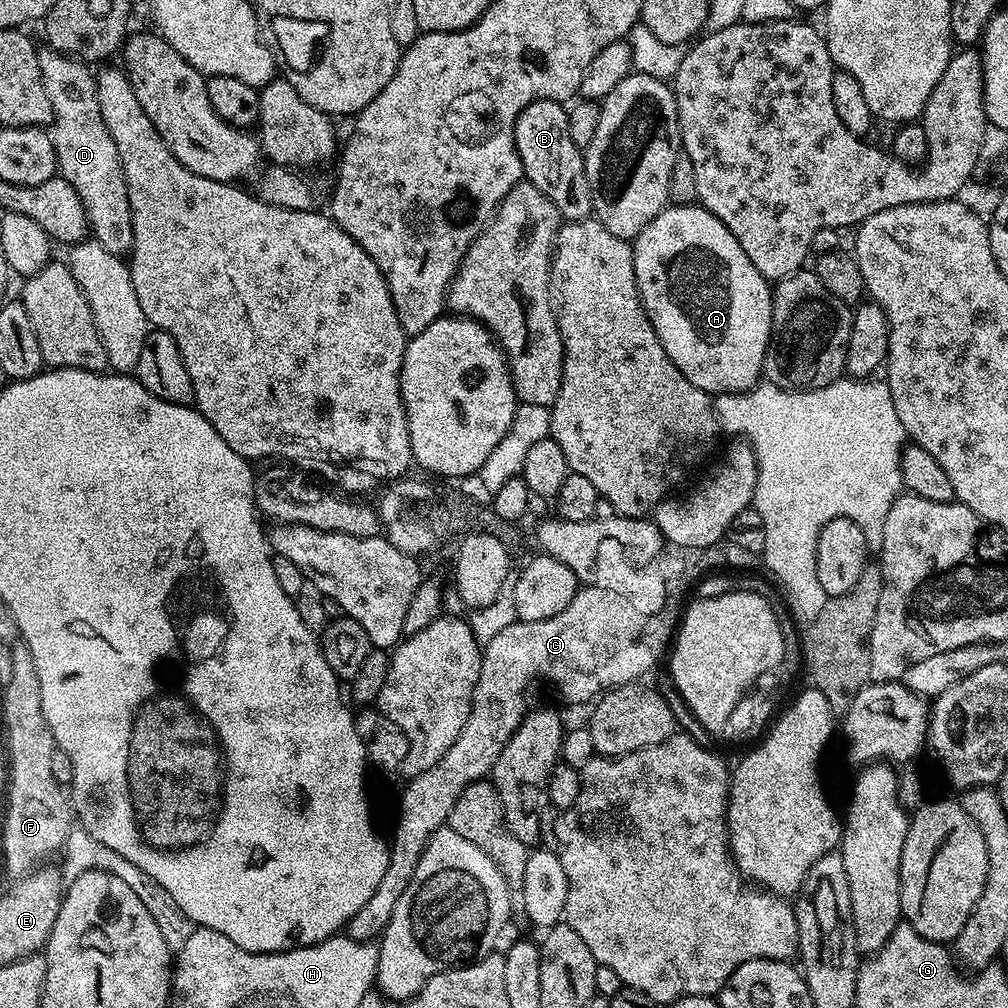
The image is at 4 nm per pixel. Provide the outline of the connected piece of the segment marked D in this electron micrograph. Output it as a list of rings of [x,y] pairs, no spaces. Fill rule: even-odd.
[[[47,46],[41,47],[39,54],[38,66],[42,74],[42,86],[46,86],[46,98],[50,98],[52,107],[50,135],[59,175],[63,176],[66,182],[70,182],[70,186],[74,188],[78,198],[82,198],[91,239],[106,246],[106,250],[110,250],[110,254],[123,257],[125,254],[131,253],[132,239],[134,238],[130,198],[126,190],[122,162],[118,158],[118,146],[114,146],[114,138],[110,138],[110,130],[106,130],[106,122],[102,122],[102,110],[98,106],[96,78],[93,69],[88,69],[91,67],[85,61],[64,56],[61,52],[55,52]]]

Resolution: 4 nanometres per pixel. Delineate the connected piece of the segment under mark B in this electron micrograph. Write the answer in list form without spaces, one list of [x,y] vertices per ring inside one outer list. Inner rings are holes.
[[[559,100],[530,102],[522,114],[518,114],[514,126],[514,142],[518,158],[522,158],[524,180],[538,186],[542,194],[554,202],[565,221],[587,220],[593,215],[590,182],[586,178],[584,154],[570,138],[569,109]]]

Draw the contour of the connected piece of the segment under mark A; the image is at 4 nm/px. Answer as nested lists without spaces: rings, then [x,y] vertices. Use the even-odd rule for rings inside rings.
[[[669,206],[659,212],[647,226],[636,235],[632,244],[632,257],[634,258],[634,274],[636,285],[640,291],[640,301],[644,307],[644,313],[650,318],[654,326],[654,334],[658,334],[658,342],[662,342],[662,350],[682,370],[694,386],[698,386],[706,393],[719,394],[721,392],[747,392],[748,389],[756,387],[764,370],[764,359],[768,343],[772,337],[772,289],[773,285],[756,269],[754,262],[746,258],[746,250],[738,246],[738,238],[726,230],[726,226],[714,214],[710,214],[705,208],[699,206]]]

